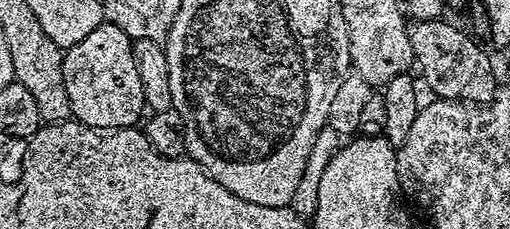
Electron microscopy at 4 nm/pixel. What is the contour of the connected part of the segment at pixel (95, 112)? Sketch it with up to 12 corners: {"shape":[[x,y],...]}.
{"shape":[[102,22],[64,52],[72,116],[87,128],[141,123],[133,43]]}

